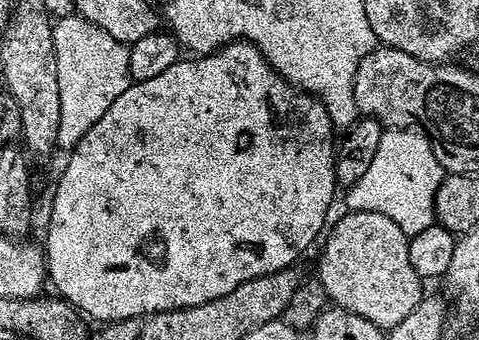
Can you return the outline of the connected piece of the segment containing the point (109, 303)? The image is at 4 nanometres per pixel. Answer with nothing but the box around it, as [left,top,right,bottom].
[46,40,338,324]

